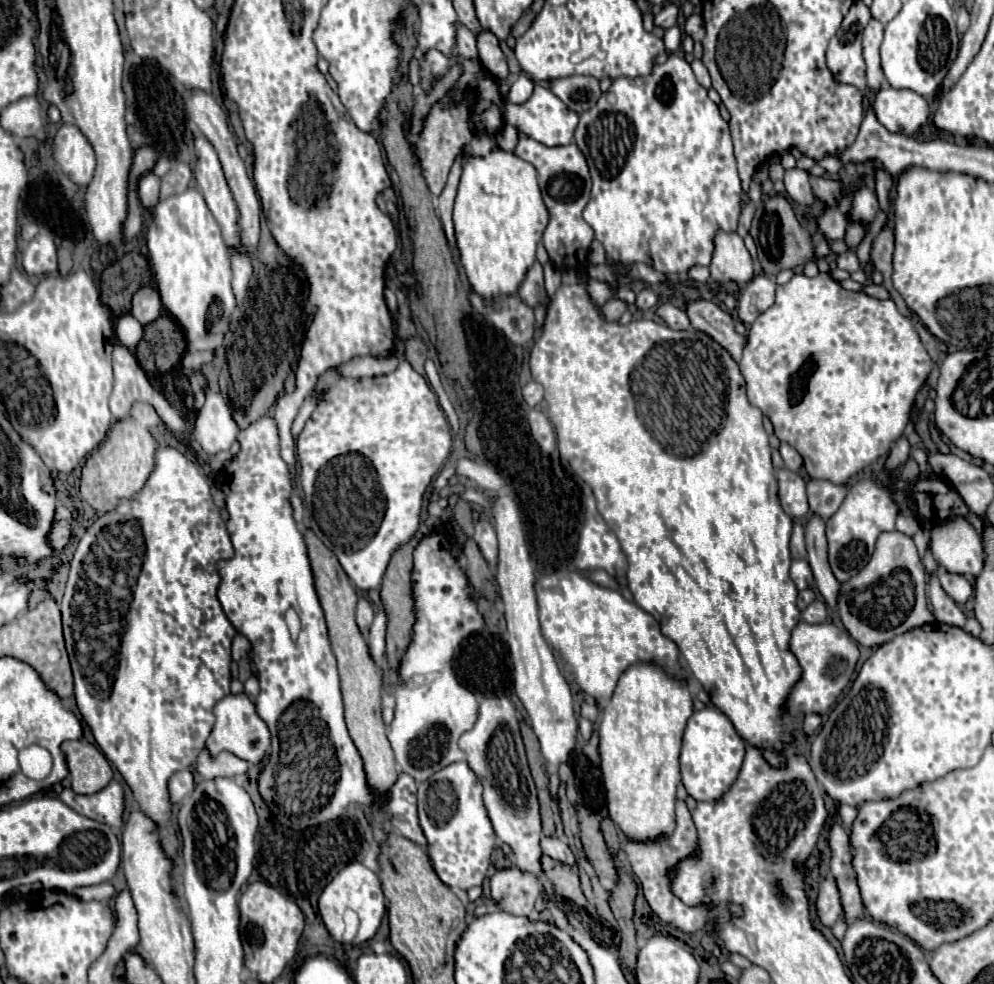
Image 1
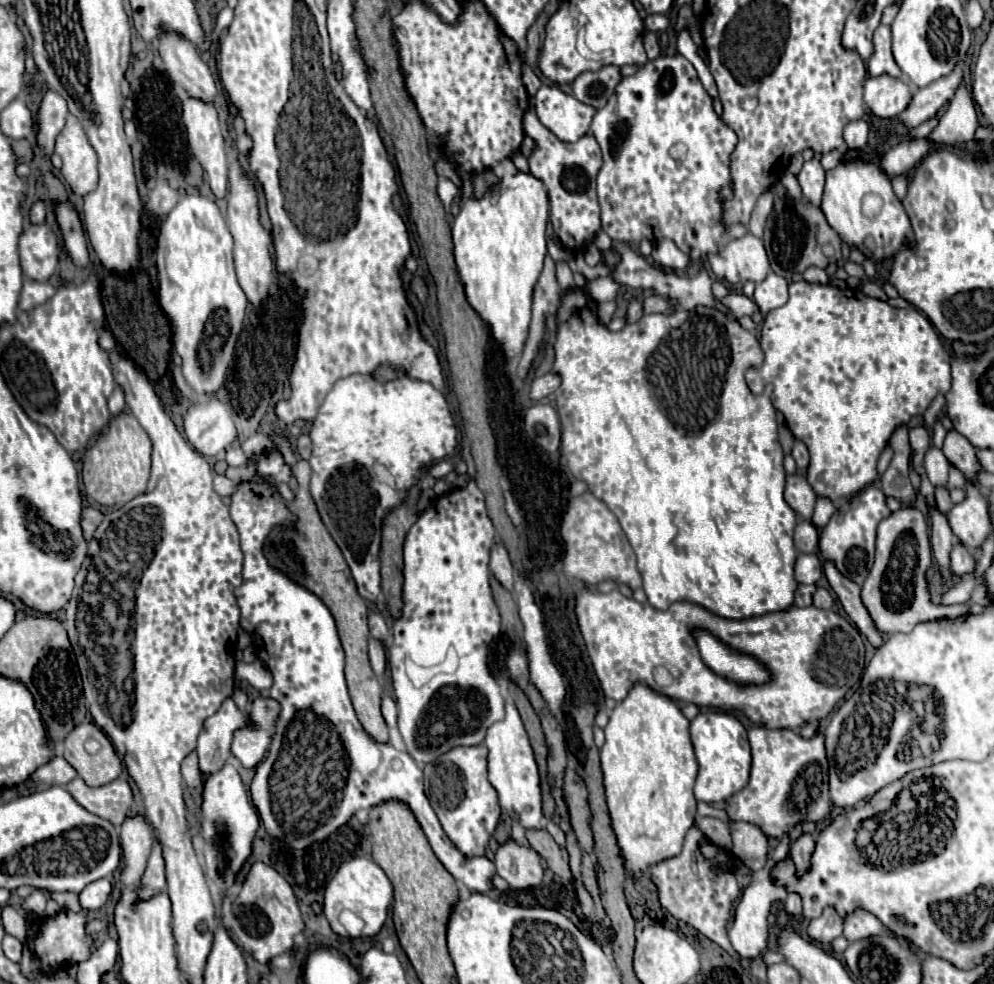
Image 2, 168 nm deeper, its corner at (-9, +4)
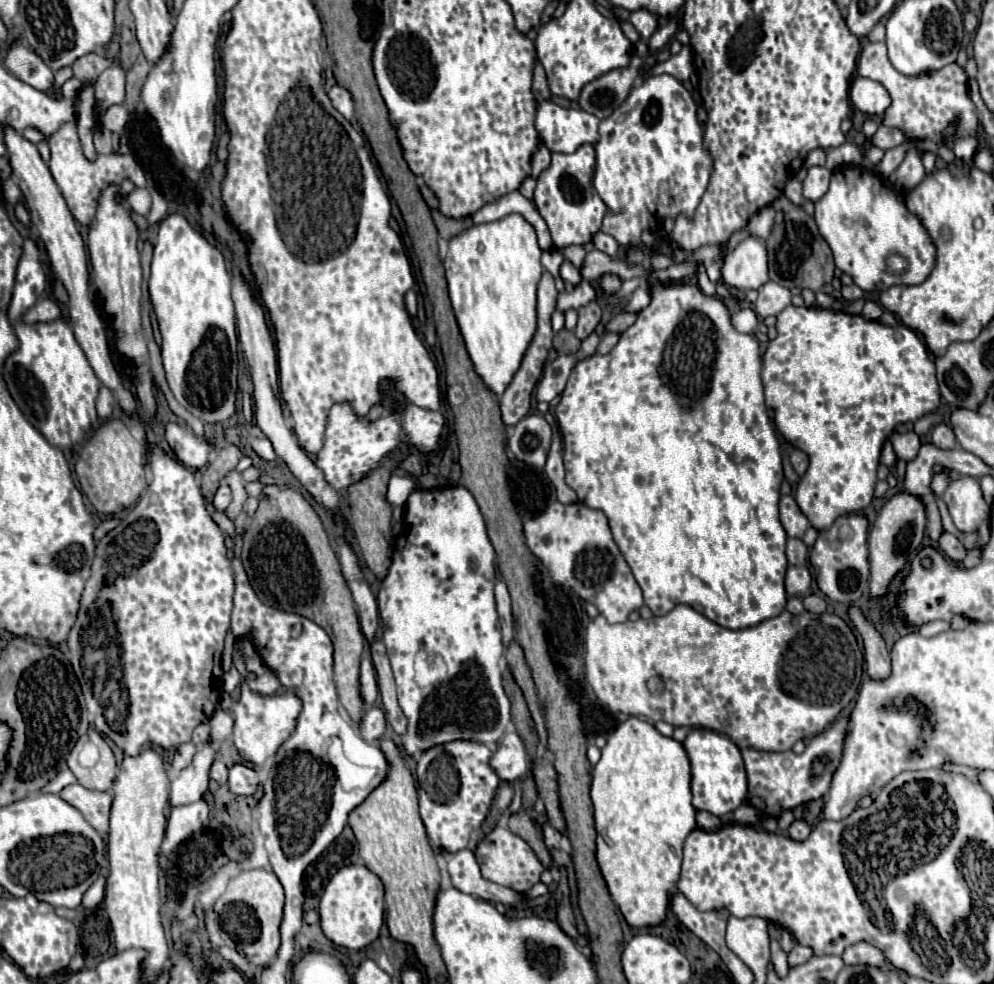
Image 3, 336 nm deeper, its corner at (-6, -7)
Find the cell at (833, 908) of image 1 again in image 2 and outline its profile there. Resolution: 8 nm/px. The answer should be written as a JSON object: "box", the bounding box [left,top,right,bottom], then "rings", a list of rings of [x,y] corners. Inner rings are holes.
{"box":[809,907,843,945],"rings":[[[833,907],[823,909],[823,915],[817,919],[811,919],[811,923],[809,923],[811,939],[819,941],[823,945],[831,943],[841,933],[843,933],[843,917]]]}

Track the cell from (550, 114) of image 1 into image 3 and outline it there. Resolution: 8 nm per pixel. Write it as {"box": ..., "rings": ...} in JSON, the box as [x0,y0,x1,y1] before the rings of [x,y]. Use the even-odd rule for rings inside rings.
{"box":[536,102,600,154],"rings":[[[540,102],[536,112],[536,128],[550,152],[570,154],[582,144],[598,142],[600,120],[584,110],[562,108],[554,102]]]}

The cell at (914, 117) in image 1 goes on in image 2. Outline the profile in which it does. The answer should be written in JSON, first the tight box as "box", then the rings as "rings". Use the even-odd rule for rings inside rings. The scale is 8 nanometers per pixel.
{"box":[863,75,913,119],"rings":[[[889,75],[869,77],[863,89],[863,101],[873,115],[883,119],[899,117],[911,103],[913,87],[905,79],[893,79]]]}

